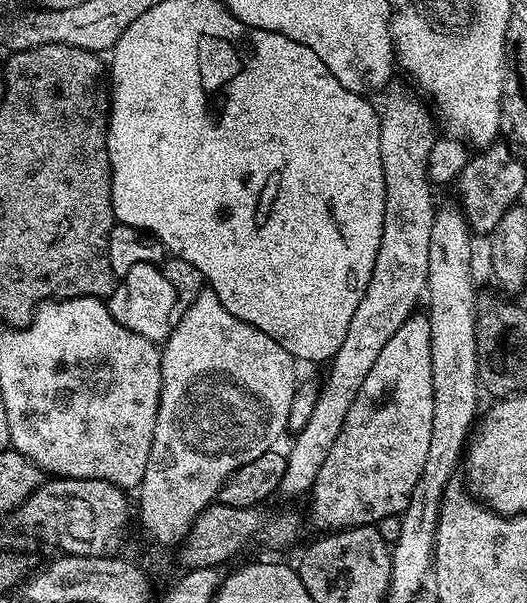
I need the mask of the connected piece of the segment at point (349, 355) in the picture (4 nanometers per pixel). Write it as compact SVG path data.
M395 91L384 101L379 111L381 169L385 173L385 217L381 225L381 249L377 249L377 261L373 265L369 285L361 297L361 305L357 305L357 313L353 313L353 321L349 321L349 333L345 333L345 341L341 341L341 349L337 349L335 358L330 360L331 372L323 383L323 389L321 387L318 390L313 413L309 421L305 421L303 428L294 436L291 451L286 452L285 475L281 479L278 494L284 495L287 499L295 499L298 495L306 496L310 492L311 486L317 481L317 473L321 465L325 465L325 457L329 457L329 449L333 449L333 441L337 441L337 433L341 433L341 425L345 425L345 413L349 413L349 405L353 405L361 389L361 381L365 381L369 369L373 369L373 361L377 361L389 337L393 337L393 333L397 333L397 329L405 325L405 321L418 308L415 307L418 303L420 306L427 290L429 237L433 234L433 217L437 210L437 202L435 203L434 197L431 196L433 184L427 177L427 162L437 132L428 104L422 98L419 99L414 99L403 91Z

